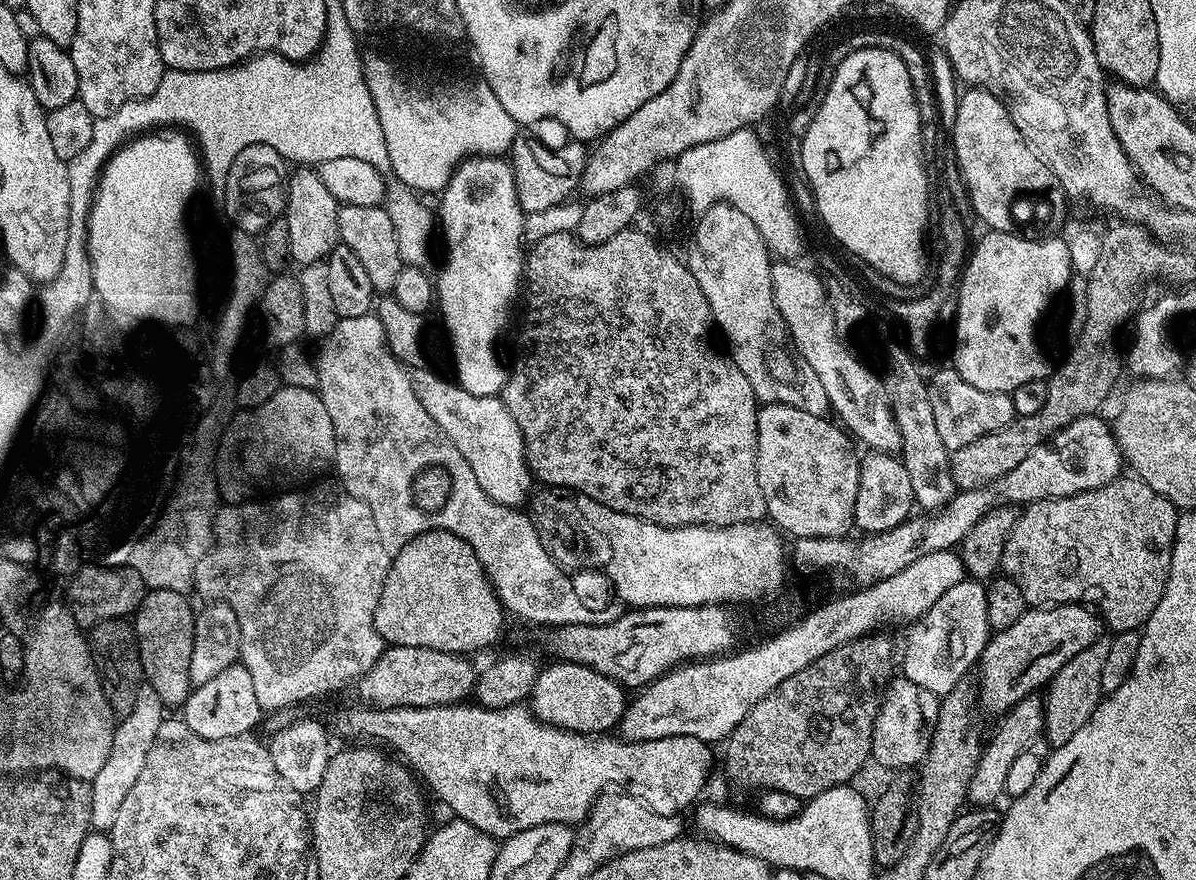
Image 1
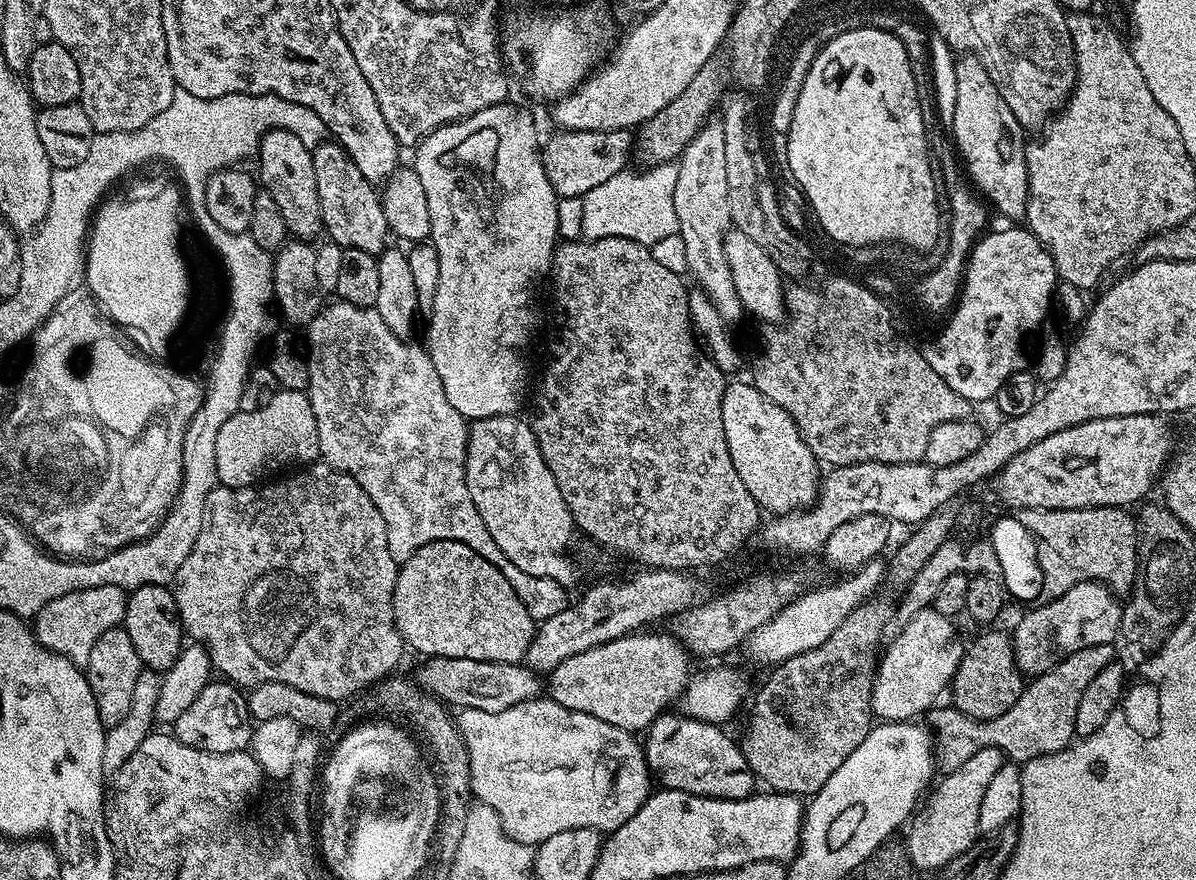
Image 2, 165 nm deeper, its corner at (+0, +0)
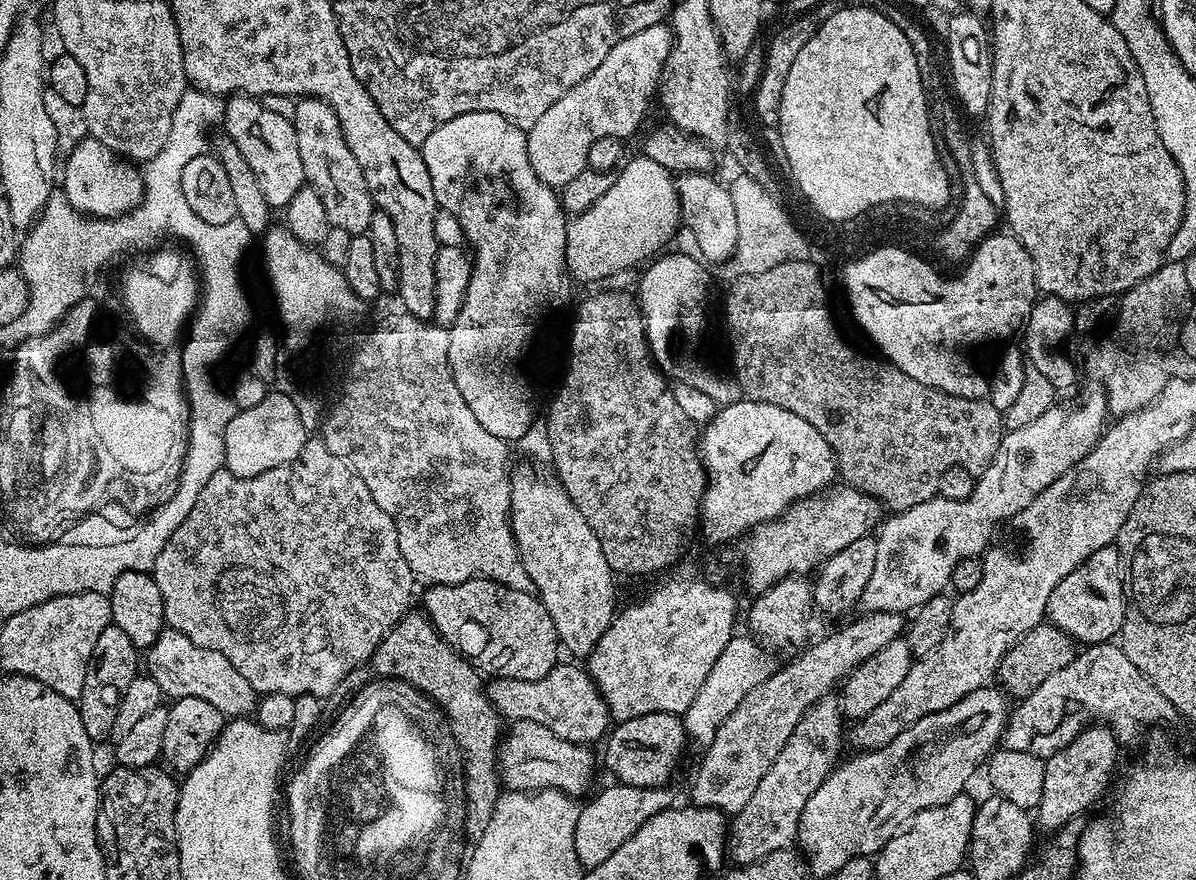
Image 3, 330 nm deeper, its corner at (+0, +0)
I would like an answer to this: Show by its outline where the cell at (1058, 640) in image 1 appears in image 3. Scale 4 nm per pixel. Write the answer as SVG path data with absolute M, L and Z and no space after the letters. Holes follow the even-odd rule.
M1115 546L1094 550L1094 554L1090 554L1088 560L1083 560L1077 568L1070 570L1070 574L1066 574L1066 578L1062 578L1062 582L1058 582L1058 586L1054 586L1050 594L1046 620L1084 646L1106 644L1119 637L1124 621L1124 578L1120 575L1120 552Z

